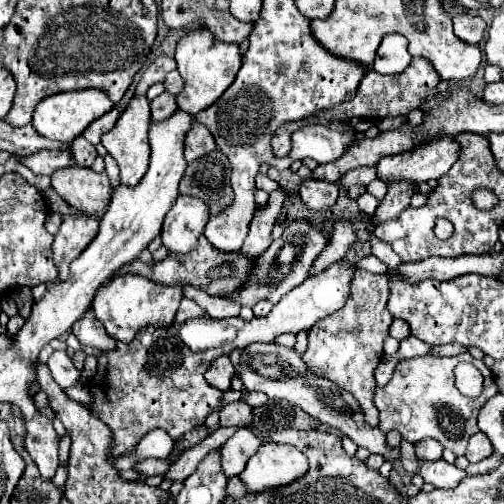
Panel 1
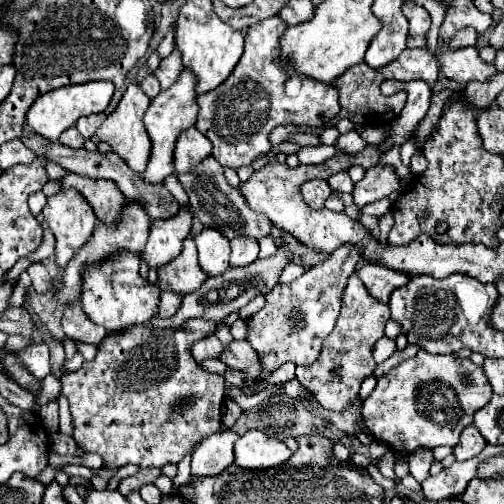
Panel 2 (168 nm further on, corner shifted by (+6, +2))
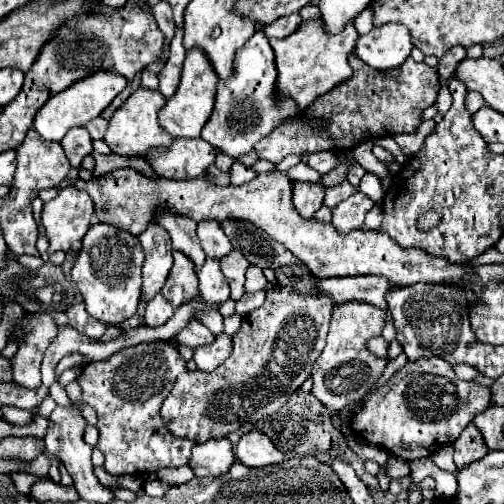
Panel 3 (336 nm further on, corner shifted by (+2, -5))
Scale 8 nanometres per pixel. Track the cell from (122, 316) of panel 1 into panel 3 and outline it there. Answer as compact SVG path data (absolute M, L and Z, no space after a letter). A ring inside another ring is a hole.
M94 222L82 238L82 248L74 260L72 280L84 296L88 314L104 324L118 324L136 314L142 284L144 250L140 240L112 224Z

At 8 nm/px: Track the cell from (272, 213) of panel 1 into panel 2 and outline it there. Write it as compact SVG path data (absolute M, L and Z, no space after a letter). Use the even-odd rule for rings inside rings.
M236 237L230 241L230 245L232 245L232 253L230 253L232 267L250 265L258 257L258 241L252 237Z

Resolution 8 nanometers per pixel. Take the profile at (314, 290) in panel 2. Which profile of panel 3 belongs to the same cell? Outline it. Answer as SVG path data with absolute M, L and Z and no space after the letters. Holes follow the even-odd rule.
M276 288L266 294L266 302L242 318L240 330L232 336L232 352L230 356L212 372L204 370L188 370L178 376L174 388L166 396L160 408L160 416L164 426L180 438L188 438L192 442L208 442L212 438L226 438L230 432L238 430L250 420L262 420L272 416L280 406L286 404L290 394L302 386L302 382L310 376L312 364L320 356L328 324L332 316L332 308L328 308L328 300L314 300L316 296L296 294L292 288Z

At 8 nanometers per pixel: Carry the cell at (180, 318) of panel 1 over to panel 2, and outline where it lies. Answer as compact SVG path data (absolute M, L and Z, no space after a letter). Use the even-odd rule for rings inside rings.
M162 293L160 295L160 317L164 317L164 319L168 319L168 317L174 317L176 313L178 313L178 309L180 309L180 305L182 305L182 297L180 295L176 295L176 293Z

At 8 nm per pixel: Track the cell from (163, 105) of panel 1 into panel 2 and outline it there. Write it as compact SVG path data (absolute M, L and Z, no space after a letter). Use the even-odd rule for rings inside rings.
M148 75L142 83L140 83L140 87L144 89L144 93L150 97L150 99L154 99L162 89L160 89L160 83L158 83L158 79L154 77L154 75Z

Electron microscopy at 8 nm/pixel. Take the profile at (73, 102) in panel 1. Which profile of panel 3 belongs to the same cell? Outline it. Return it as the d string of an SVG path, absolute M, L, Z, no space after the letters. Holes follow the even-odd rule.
M98 70L82 80L78 80L76 84L72 84L70 88L62 90L60 94L52 96L36 114L34 118L34 128L36 132L44 138L44 140L62 140L64 134L72 128L72 126L84 126L90 120L98 118L100 112L114 100L116 94L120 94L126 86L126 78L118 72L112 70Z

